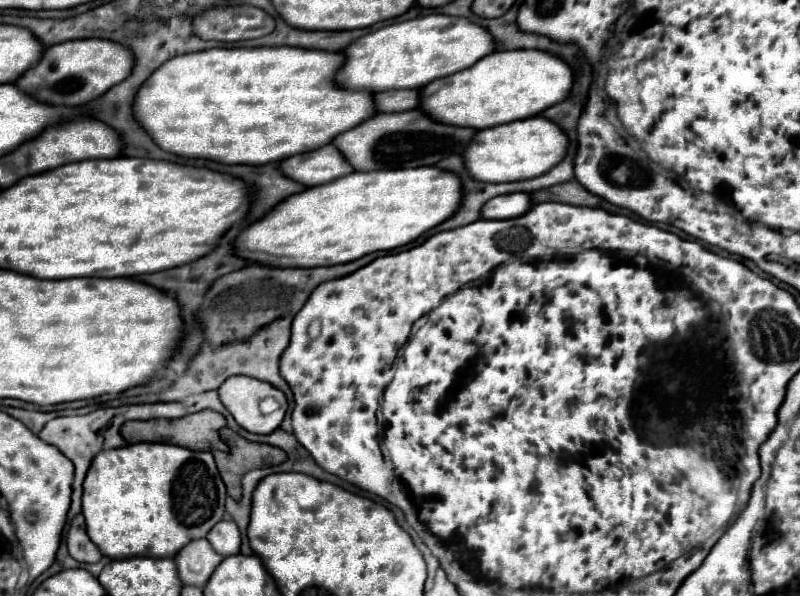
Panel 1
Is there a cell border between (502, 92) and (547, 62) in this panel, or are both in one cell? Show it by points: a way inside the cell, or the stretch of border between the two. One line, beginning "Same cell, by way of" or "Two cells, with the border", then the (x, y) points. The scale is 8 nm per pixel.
Same cell, by way of (524, 81)

